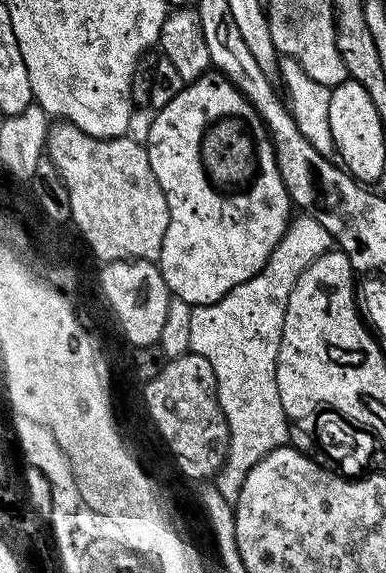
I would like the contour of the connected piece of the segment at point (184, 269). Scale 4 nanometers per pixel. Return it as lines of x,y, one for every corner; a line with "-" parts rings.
209,72
200,77
197,82
187,83
184,90
178,92
178,96
170,100
170,104
166,104
166,108
155,111
154,117
156,119
148,126
146,149
150,168
154,168
154,176
166,196
166,204
170,212
166,236
162,240
162,252
158,259
160,275
163,276
172,298
180,298
191,307
213,306
215,302
225,298
231,290
238,288
238,284
246,284
246,280
263,272
266,260
270,260
270,252
274,252
278,240
282,240
282,236
288,231
289,221
294,214
292,199
288,197
286,184
282,184
282,176
276,163
276,153
272,147
272,135
268,133
264,121
260,119
250,100
246,100
243,92
223,74

